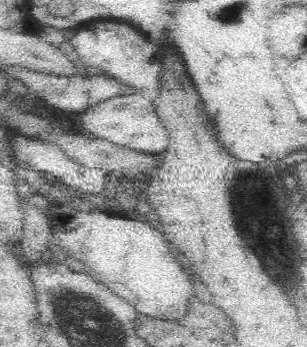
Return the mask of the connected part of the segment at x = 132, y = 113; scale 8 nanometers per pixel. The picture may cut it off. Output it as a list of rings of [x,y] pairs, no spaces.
[[[140,95],[114,97],[110,101],[88,107],[88,127],[94,138],[106,139],[142,153],[163,154],[169,144],[167,129],[159,120],[153,102],[146,101]]]

